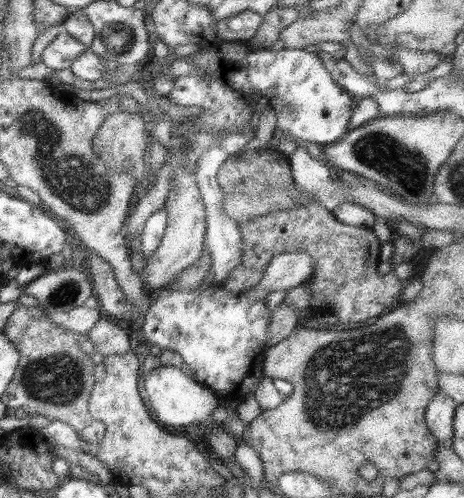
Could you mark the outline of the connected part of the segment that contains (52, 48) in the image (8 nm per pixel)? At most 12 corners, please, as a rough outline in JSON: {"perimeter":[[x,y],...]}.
{"perimeter":[[60,31],[42,50],[51,70],[64,70],[86,49]]}

